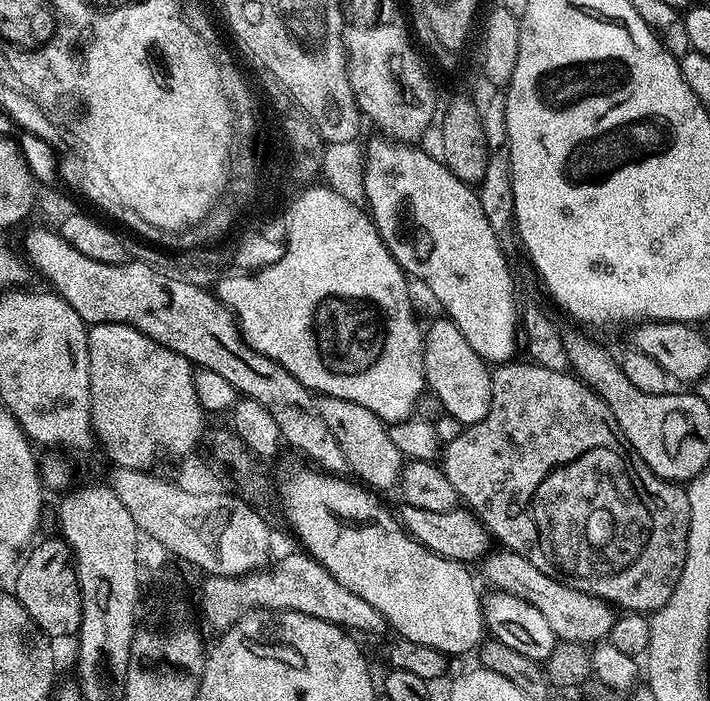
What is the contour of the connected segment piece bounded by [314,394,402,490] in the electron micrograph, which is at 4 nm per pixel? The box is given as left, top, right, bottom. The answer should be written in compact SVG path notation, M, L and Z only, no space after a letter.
M320 394L315 397L314 403L316 413L322 418L322 422L326 422L326 430L334 436L334 442L338 442L345 465L349 469L352 467L351 475L373 490L395 489L402 457L398 446L394 446L390 438L389 425L379 420L370 410L366 410L366 406L358 406L358 402L350 402L346 398Z

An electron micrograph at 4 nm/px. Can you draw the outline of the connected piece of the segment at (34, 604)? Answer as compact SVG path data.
M63 538L44 540L28 557L26 556L23 557L15 573L15 576L17 575L16 588L14 587L16 599L20 601L26 614L30 614L32 621L49 638L75 637L79 633L82 622L82 598L80 597L80 583L76 577L76 561L72 554L72 547Z

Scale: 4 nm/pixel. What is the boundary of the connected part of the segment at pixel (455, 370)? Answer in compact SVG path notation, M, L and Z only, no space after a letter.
M447 318L433 322L423 329L424 337L424 378L427 387L442 402L447 415L458 418L462 425L476 424L490 406L490 382L492 373L489 361L480 357L466 342L462 330Z

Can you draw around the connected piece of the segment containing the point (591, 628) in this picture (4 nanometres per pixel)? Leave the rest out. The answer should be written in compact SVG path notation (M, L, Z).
M507 550L493 551L483 557L485 576L493 580L495 587L507 590L515 596L521 596L527 604L534 606L542 618L550 626L557 641L592 646L597 642L607 641L610 630L614 626L618 612L615 607L601 596L578 590L574 586L556 580L553 576L542 574L534 562L530 562L522 554Z

